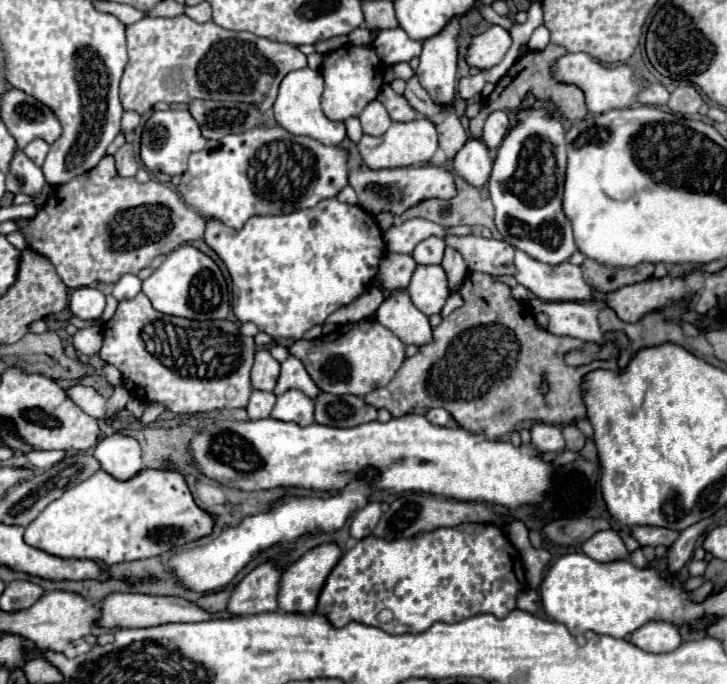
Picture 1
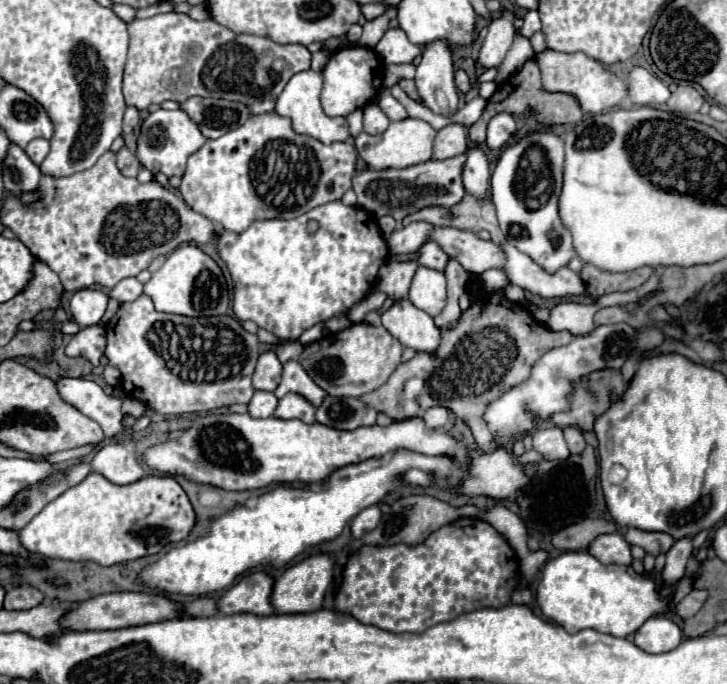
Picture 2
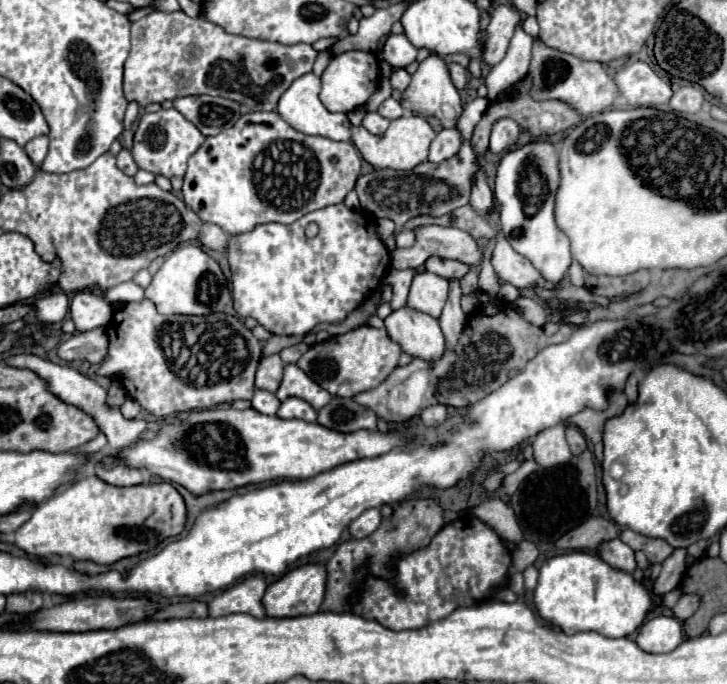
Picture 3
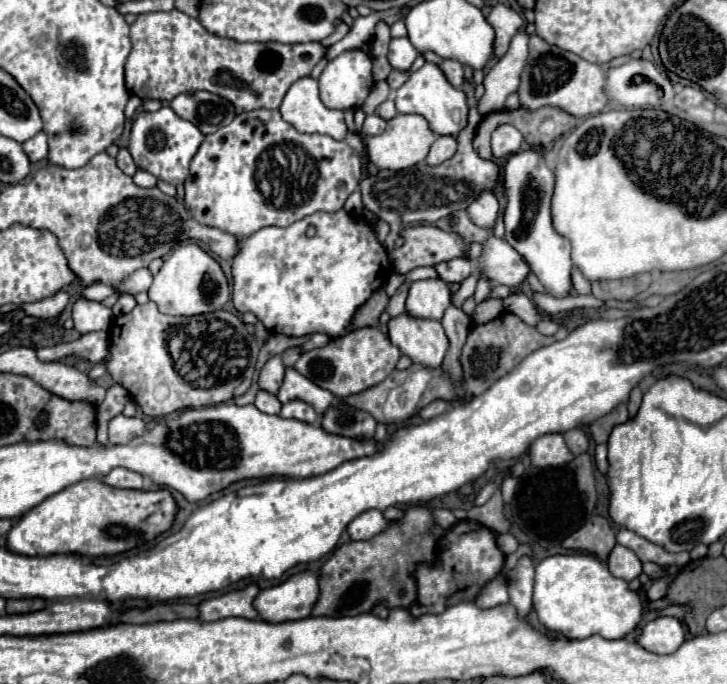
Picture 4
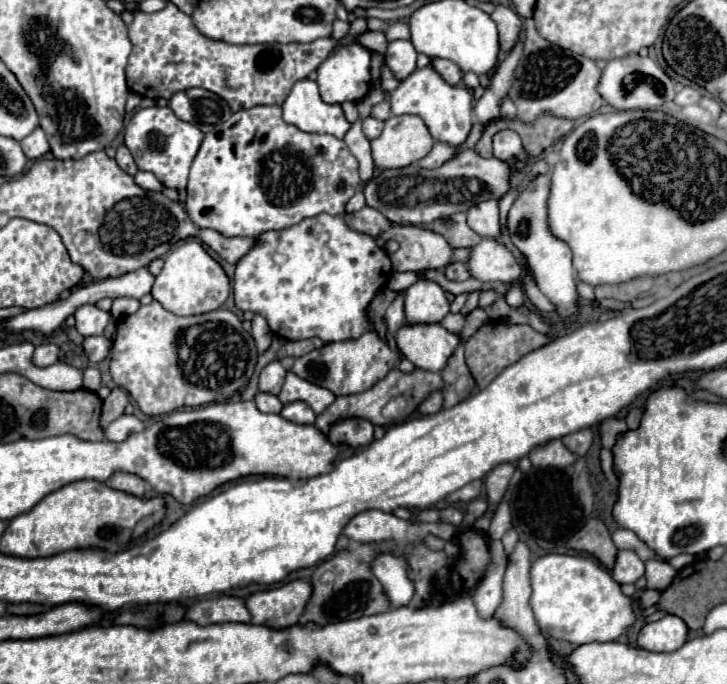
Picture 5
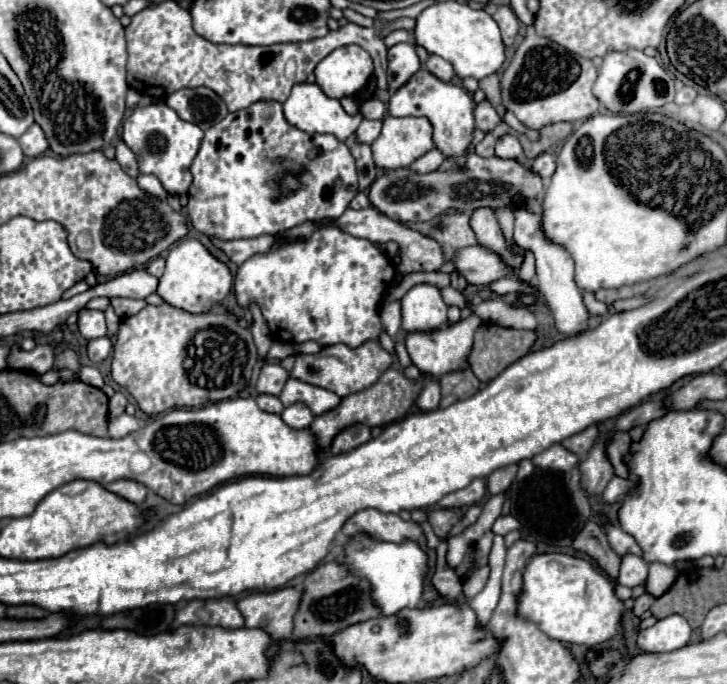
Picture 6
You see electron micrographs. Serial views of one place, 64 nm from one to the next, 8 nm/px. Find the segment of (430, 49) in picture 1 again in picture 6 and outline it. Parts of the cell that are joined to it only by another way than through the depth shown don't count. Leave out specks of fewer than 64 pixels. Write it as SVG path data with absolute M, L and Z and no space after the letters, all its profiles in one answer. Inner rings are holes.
M420 68L404 86L400 86L388 104L390 116L424 116L430 120L434 128L434 144L446 156L454 156L456 164L462 166L466 160L468 144L472 140L474 130L474 100L470 92L462 86L452 86L432 76L426 68Z

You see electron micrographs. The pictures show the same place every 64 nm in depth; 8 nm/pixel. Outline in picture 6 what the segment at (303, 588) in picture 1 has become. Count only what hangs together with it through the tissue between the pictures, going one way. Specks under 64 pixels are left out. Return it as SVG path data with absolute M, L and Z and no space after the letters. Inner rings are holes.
M280 588L274 592L254 592L238 600L238 608L246 618L246 628L264 628L272 638L284 640L292 634L292 616L300 604L298 588Z

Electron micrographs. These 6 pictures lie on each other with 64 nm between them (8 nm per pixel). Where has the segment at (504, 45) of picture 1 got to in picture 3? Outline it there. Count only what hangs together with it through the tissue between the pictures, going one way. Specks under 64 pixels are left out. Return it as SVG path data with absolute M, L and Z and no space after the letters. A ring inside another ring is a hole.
M496 6L490 18L490 26L486 30L486 42L482 50L482 60L488 66L496 66L510 44L510 38L514 34L514 26L520 22L518 10L512 10L510 6Z

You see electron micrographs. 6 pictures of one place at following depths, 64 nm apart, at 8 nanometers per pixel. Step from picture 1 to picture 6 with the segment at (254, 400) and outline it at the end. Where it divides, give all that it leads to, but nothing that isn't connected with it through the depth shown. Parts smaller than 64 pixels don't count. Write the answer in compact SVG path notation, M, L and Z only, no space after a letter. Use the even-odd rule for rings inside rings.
M258 394L258 396L256 396L256 402L258 402L258 408L260 408L260 410L264 410L264 412L282 414L282 410L284 410L282 402L278 400L278 396L270 396L270 394Z

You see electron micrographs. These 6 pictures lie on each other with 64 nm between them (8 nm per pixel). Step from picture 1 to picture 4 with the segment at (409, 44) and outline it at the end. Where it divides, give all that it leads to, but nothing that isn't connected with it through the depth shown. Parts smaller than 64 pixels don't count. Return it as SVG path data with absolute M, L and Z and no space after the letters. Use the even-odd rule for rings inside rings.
M392 38L388 48L388 62L396 70L408 70L418 58L418 50L410 44L408 38Z

